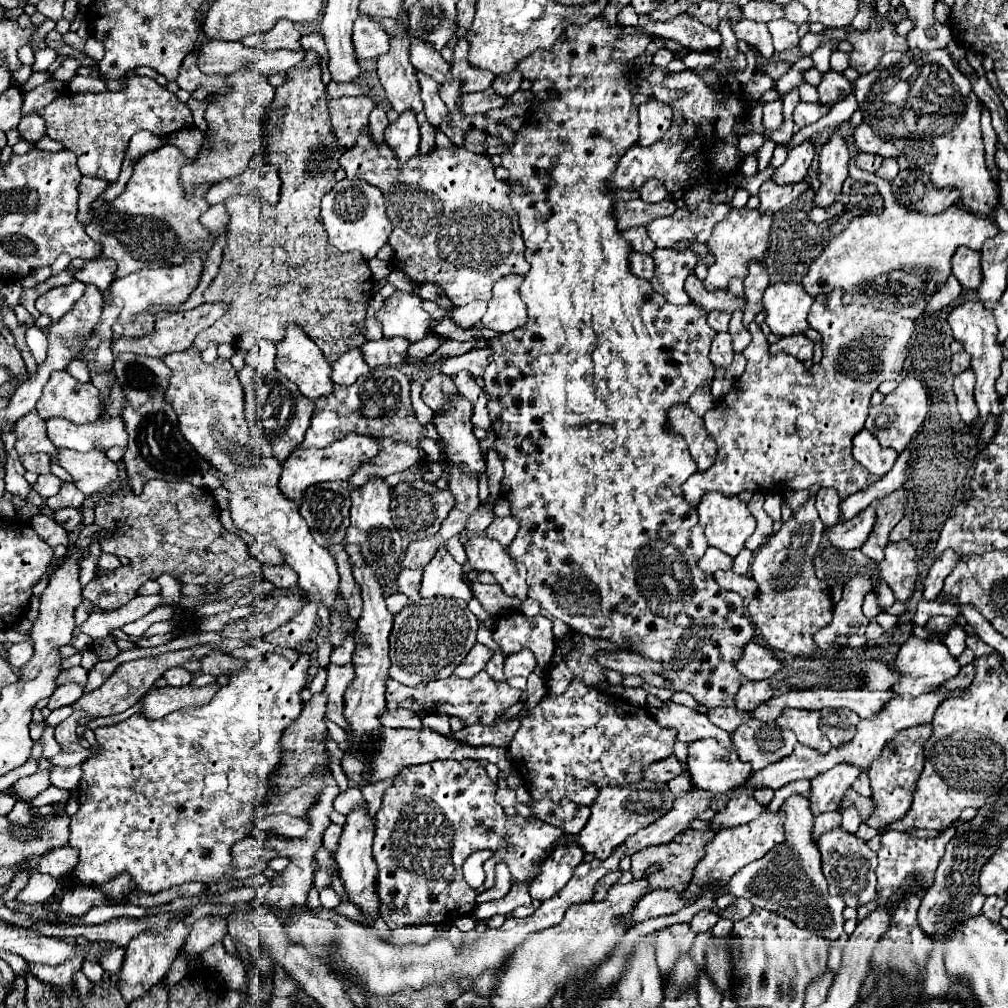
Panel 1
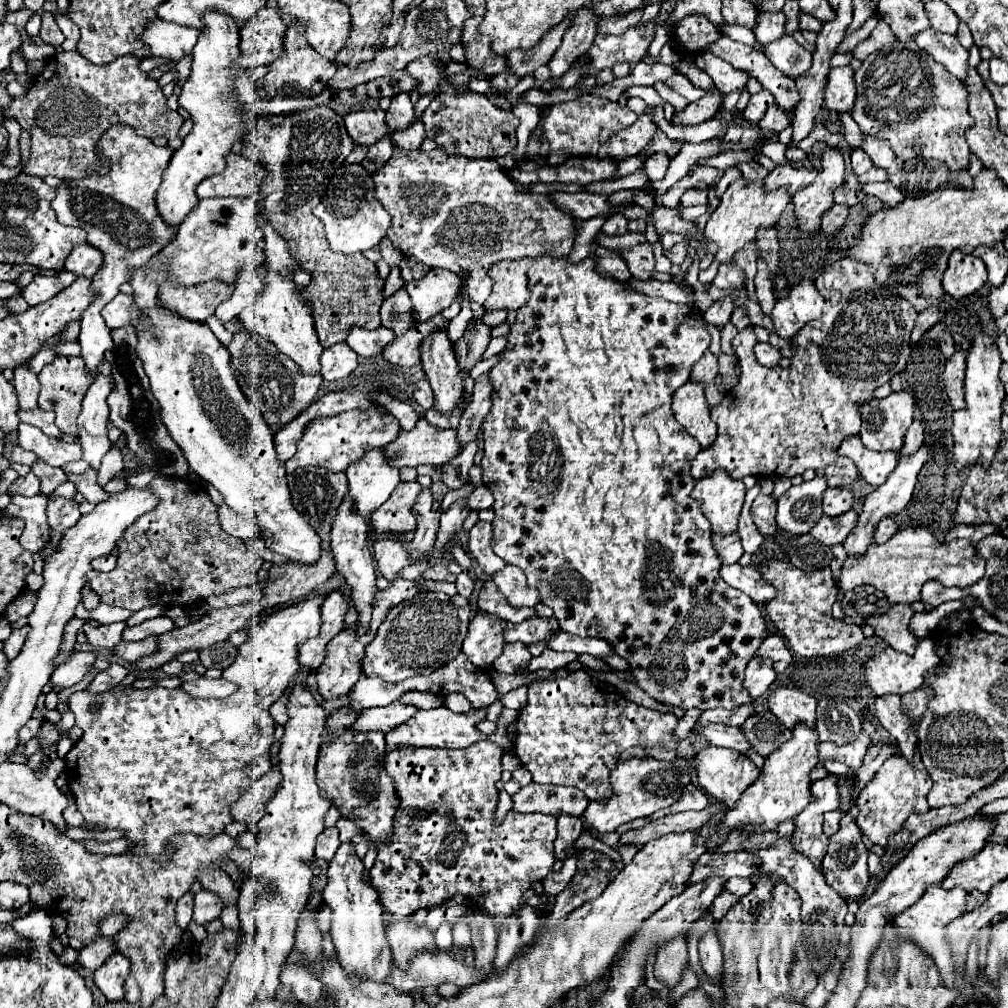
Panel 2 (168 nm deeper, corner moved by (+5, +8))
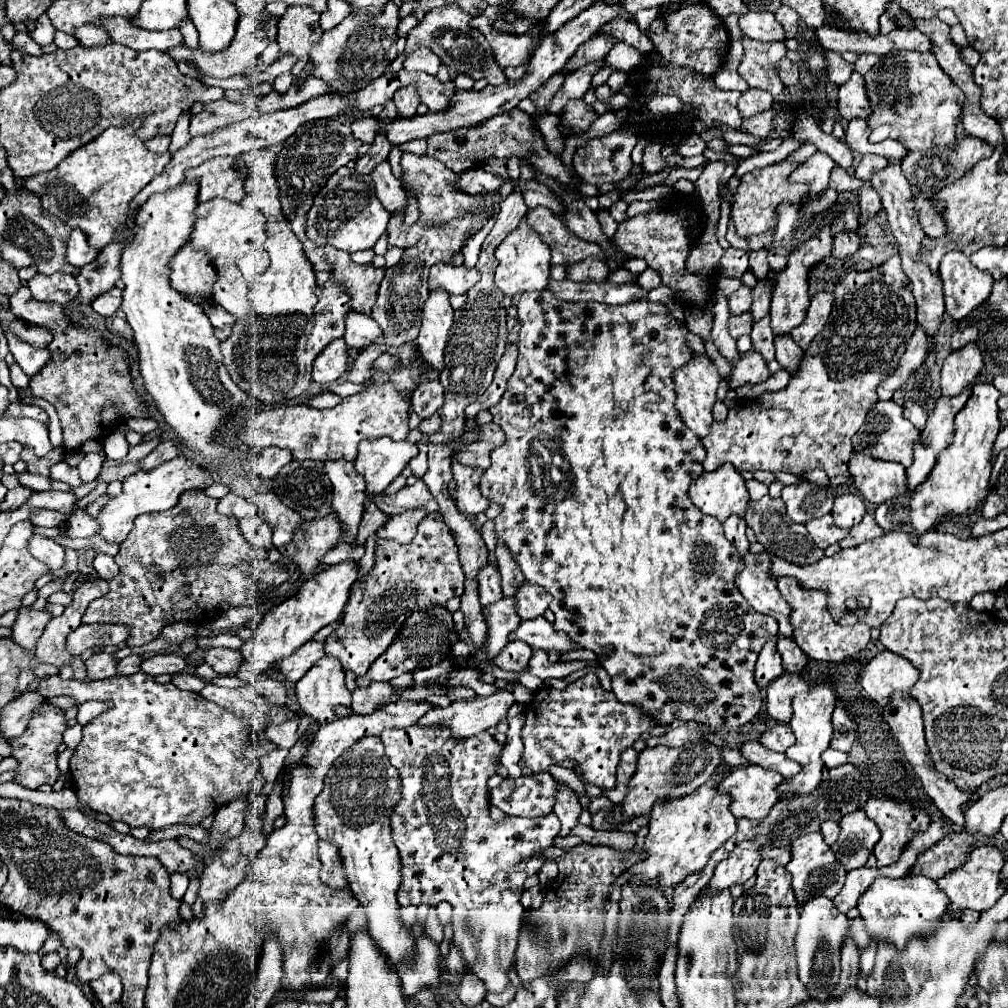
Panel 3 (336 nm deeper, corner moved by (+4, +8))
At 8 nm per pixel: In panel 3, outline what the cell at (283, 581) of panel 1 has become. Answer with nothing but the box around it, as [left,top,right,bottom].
[239,513,275,551]

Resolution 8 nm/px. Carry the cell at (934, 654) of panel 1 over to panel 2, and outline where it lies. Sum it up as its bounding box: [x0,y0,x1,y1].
[866,637,940,697]

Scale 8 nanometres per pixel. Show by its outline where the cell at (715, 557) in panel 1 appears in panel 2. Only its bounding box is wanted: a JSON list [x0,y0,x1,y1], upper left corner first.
[714,533,744,565]

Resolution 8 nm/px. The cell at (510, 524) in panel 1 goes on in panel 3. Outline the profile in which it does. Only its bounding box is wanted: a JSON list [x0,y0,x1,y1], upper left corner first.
[479,561,501,605]

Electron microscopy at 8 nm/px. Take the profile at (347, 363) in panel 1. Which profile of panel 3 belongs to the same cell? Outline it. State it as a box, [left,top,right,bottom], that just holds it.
[313,339,349,385]

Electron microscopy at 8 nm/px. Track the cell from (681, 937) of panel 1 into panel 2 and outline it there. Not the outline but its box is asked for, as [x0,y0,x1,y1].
[654,935,688,987]

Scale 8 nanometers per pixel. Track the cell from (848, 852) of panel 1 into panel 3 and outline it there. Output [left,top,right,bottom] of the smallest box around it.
[831,809,879,871]

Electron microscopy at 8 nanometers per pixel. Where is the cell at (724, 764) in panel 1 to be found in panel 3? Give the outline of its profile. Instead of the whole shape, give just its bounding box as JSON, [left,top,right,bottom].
[719,765,783,819]

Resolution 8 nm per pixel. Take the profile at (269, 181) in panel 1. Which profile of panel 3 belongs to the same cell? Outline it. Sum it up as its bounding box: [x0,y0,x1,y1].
[187,157,247,201]

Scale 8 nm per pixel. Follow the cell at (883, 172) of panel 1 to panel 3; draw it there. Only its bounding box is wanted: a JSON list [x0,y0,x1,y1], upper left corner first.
[859,183,881,223]

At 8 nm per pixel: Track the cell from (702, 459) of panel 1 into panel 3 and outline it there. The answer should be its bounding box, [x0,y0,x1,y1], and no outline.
[673,355,721,439]

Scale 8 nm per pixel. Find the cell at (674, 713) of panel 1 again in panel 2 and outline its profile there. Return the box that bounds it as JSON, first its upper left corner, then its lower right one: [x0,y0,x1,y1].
[692,723,750,753]

